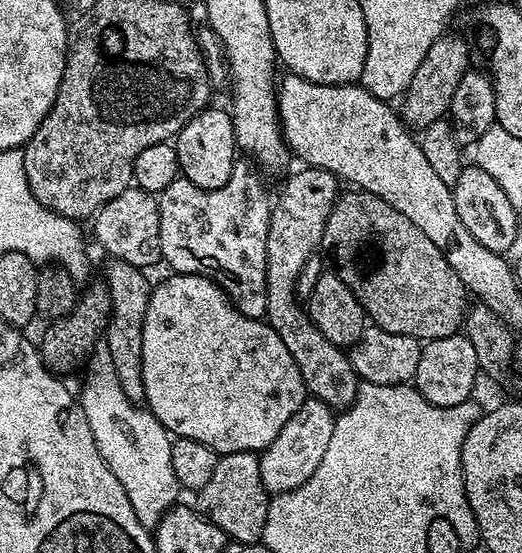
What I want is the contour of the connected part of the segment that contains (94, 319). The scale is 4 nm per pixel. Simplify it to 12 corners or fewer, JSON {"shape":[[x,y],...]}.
{"shape":[[91,280],[74,310],[42,333],[55,375],[85,366],[110,322],[105,280]]}

